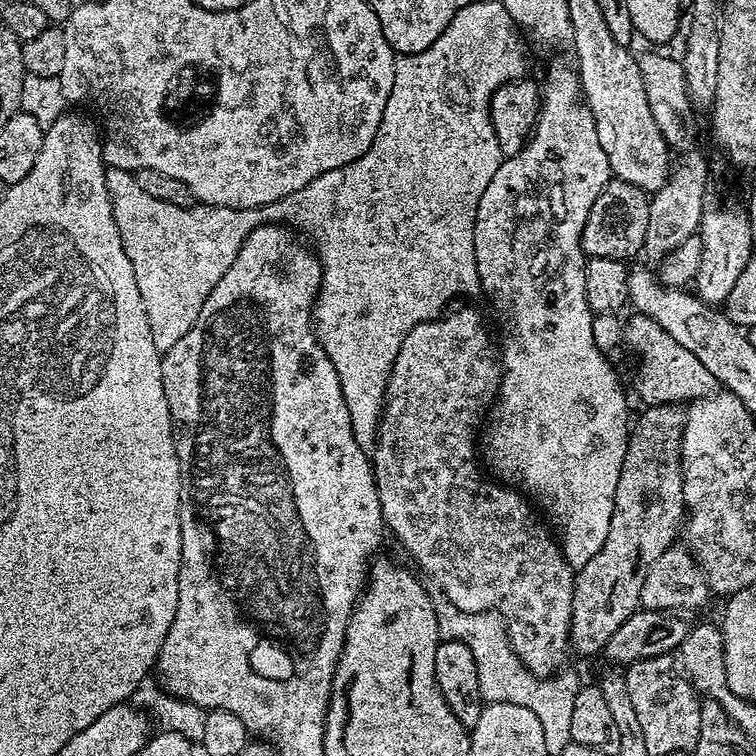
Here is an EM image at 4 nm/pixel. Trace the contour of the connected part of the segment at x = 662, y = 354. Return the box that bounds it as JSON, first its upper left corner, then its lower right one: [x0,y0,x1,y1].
[623,312,719,406]

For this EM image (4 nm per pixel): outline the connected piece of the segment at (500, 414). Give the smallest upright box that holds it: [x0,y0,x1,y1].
[474,64,630,570]

